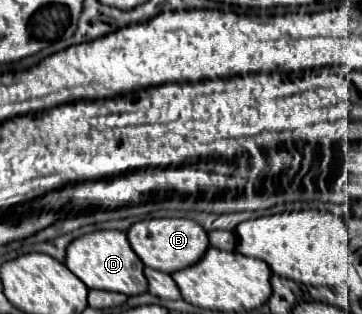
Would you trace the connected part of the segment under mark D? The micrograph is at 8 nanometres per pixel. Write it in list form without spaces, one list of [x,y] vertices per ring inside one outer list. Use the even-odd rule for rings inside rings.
[[[94,231],[90,235],[74,239],[66,249],[64,265],[88,287],[114,291],[124,295],[140,295],[146,291],[148,283],[144,277],[144,265],[130,249],[126,235],[122,231]]]

